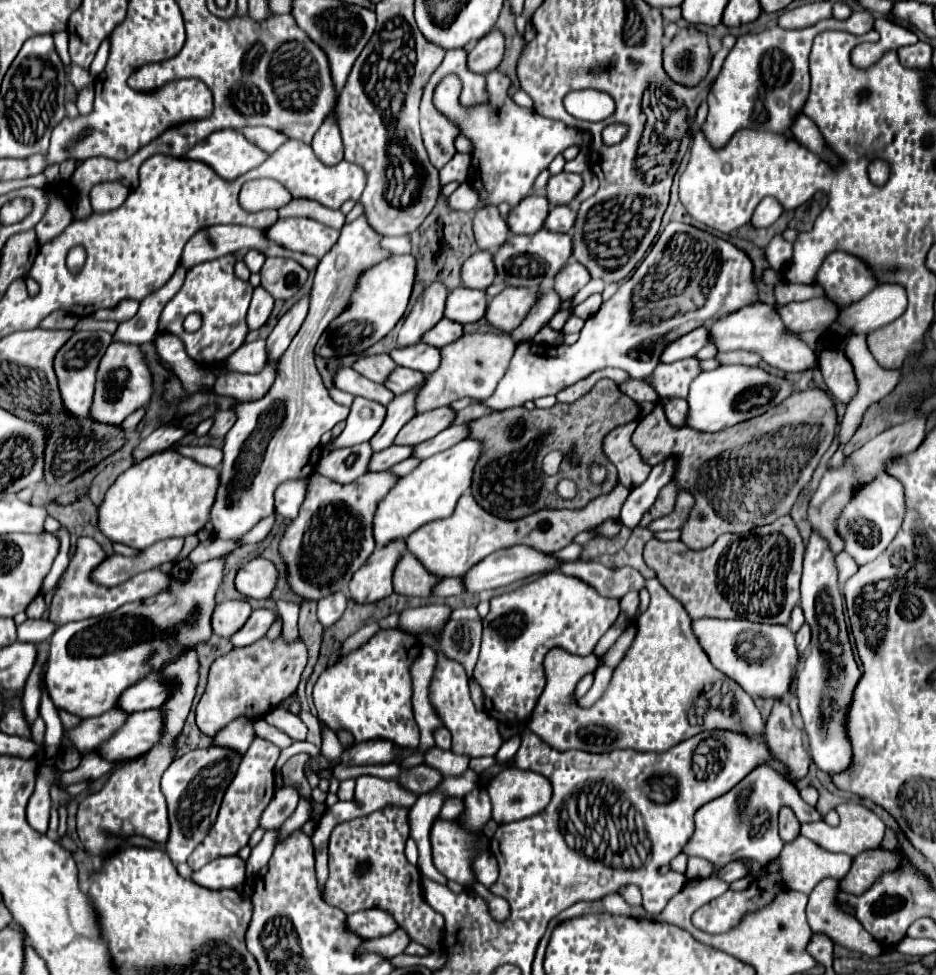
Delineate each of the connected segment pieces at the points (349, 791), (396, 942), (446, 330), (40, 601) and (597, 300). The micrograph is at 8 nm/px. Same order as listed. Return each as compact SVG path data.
M346 779L346 781L342 781L342 783L340 783L340 789L338 789L338 797L340 797L342 801L350 801L350 799L354 799L354 785L356 785L354 779Z
M396 929L394 933L386 935L386 937L380 937L380 939L368 939L364 945L360 945L356 949L358 955L362 953L378 953L386 959L394 957L394 955L400 955L410 943L410 937L406 937L406 931L404 929Z
M442 319L438 321L438 325L434 325L434 329L426 331L426 337L422 337L422 341L434 347L444 347L450 341L456 341L460 335L462 335L462 325L450 319Z
M36 597L30 605L28 605L28 609L26 609L26 615L30 617L30 619L40 619L42 615L44 615L44 611L46 611L46 603L44 603L44 597Z
M594 293L594 295L590 295L584 303L580 303L574 309L574 315L582 317L582 319L588 319L588 317L592 317L600 309L600 305L602 305L602 295L600 293Z

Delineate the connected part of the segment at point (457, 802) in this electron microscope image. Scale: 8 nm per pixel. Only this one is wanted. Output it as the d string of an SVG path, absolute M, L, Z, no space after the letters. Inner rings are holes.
M448 799L440 811L439 817L442 821L454 821L464 809L464 803L462 799Z

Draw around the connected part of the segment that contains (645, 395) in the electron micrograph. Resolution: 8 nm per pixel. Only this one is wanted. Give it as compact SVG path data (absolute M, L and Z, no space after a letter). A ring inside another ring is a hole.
M630 379L630 381L624 381L620 385L622 393L626 393L628 397L632 397L636 403L644 403L644 401L658 401L658 395L654 393L654 389L650 389L650 385L646 385L646 381L638 381L638 379Z

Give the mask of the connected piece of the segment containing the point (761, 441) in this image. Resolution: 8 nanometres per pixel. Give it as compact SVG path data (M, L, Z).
M808 389L802 393L792 393L786 401L782 401L782 405L776 405L762 417L742 421L742 425L734 425L718 433L698 433L688 427L674 427L668 423L662 405L656 403L654 411L646 415L638 423L636 431L632 433L632 443L640 451L642 461L648 465L658 465L674 457L676 471L674 471L672 481L660 489L654 505L644 513L640 527L648 527L652 519L672 513L676 505L676 493L682 489L694 497L694 507L690 509L686 523L680 527L682 531L680 539L686 547L696 549L696 551L710 547L716 541L716 537L722 533L746 533L752 527L768 525L776 521L778 517L788 515L798 493L812 479L812 473L820 457L830 447L834 439L834 429L836 429L836 409L830 397L822 389Z

